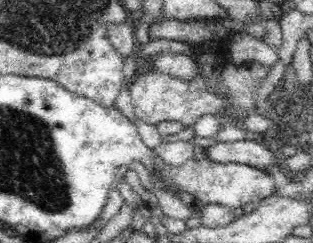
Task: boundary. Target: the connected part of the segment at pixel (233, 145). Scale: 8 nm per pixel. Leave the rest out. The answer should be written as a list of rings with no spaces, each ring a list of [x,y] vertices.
[[[250,140],[233,142],[214,142],[205,149],[205,157],[219,163],[245,163],[253,168],[264,170],[275,166],[284,169],[284,165],[277,163],[273,153],[260,143]]]

